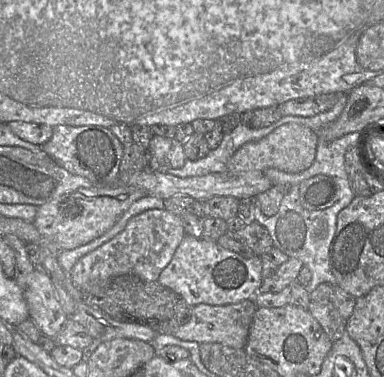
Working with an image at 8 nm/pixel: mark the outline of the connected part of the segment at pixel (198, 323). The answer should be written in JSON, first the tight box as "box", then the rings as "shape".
{"box":[173,299,256,349],"shape":[[[252,299],[226,305],[198,304],[192,307],[190,320],[178,328],[173,336],[184,341],[220,343],[234,349],[244,349],[256,309]]]}

